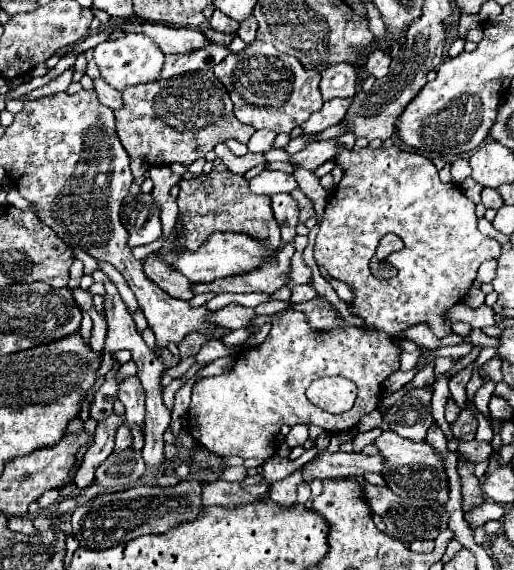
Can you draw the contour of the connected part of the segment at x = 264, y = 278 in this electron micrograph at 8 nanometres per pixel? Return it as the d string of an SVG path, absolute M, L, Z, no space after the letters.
M284 244L276 256L278 260L274 264L260 268L260 272L224 278L224 280L216 280L212 284L192 284L192 292L194 292L194 296L204 294L204 292L212 292L212 294L220 294L220 292L266 292L272 296L278 288L282 288L288 282L289 274L285 276L284 272L292 270L290 268L292 256L294 256L294 244Z

